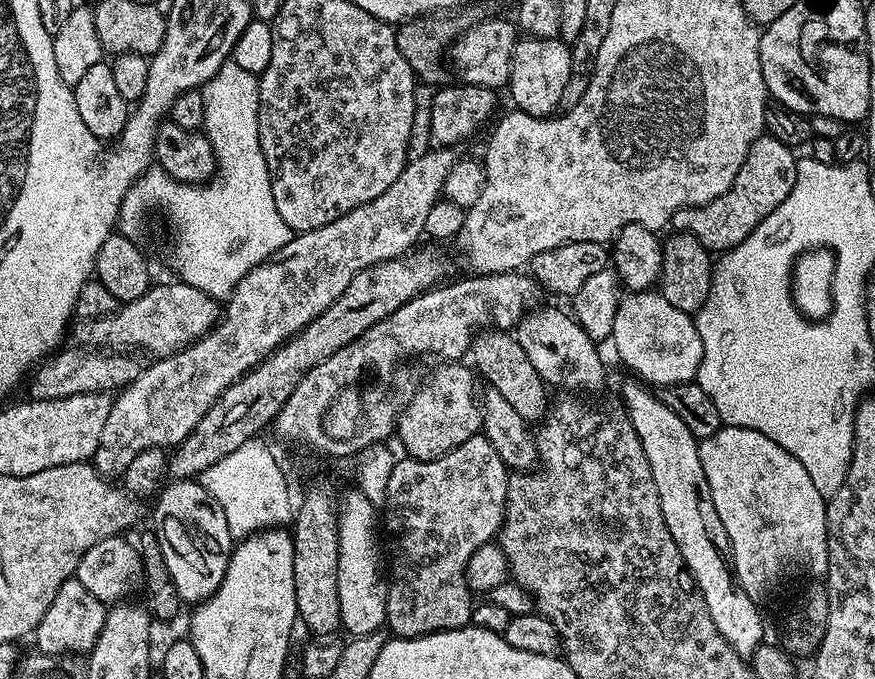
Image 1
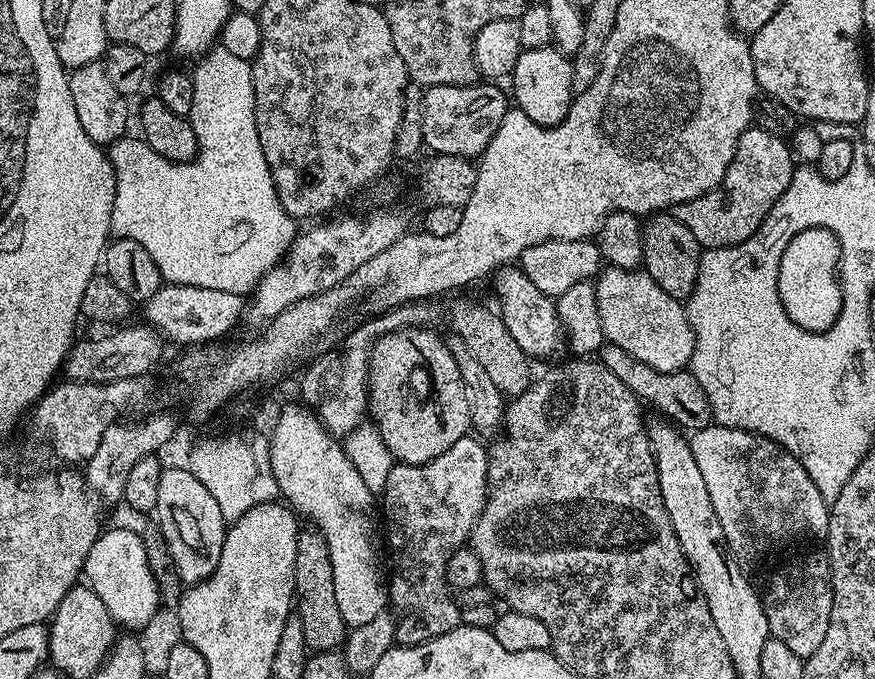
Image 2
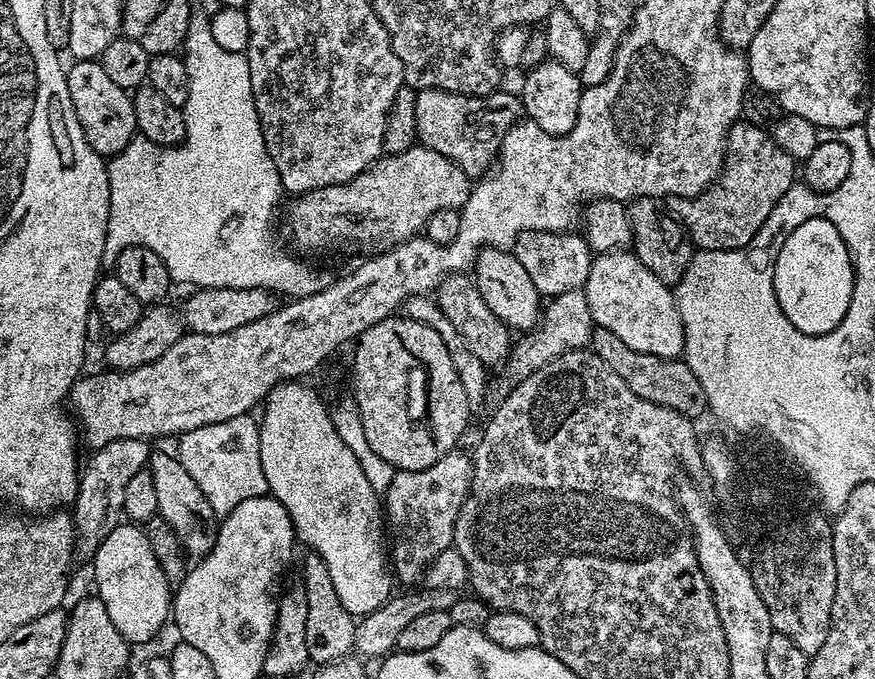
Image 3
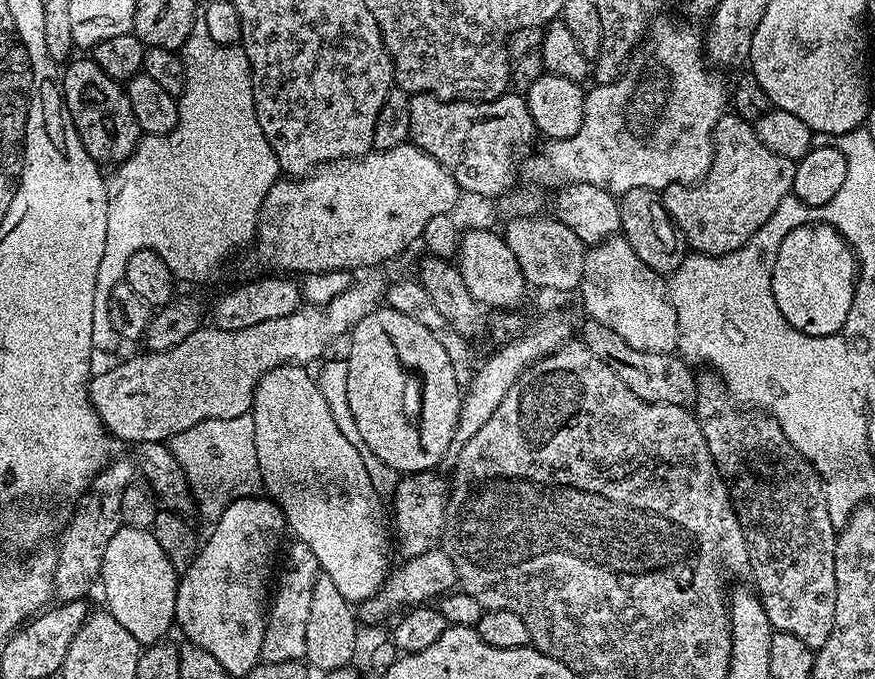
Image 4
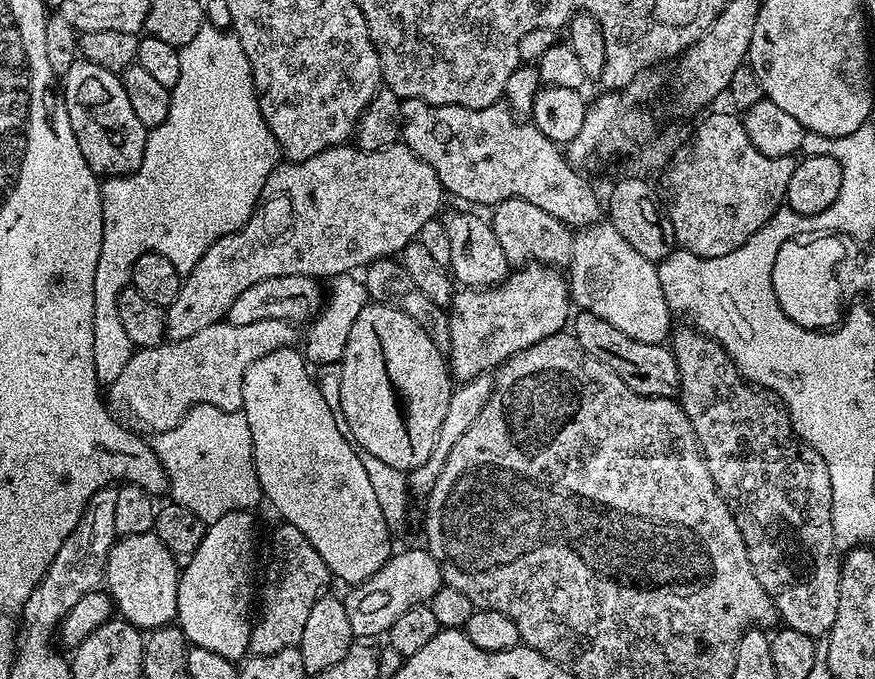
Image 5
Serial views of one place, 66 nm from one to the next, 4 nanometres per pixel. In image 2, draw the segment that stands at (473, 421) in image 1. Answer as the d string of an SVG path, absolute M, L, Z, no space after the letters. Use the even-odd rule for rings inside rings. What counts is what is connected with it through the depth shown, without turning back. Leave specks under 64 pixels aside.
M421 326L418 328L400 328L396 332L387 332L382 338L378 338L375 344L371 345L368 353L368 412L370 413L370 420L376 425L376 431L379 432L382 442L390 450L393 461L402 464L425 464L434 458L438 458L438 454L446 454L446 450L450 450L450 446L454 446L454 442L458 442L458 438L469 435L472 423L470 410L466 406L466 390L462 386L462 374L458 370L458 362L454 358L454 354L450 354L447 343L443 339L439 340L434 333L428 331L432 330L427 330Z

